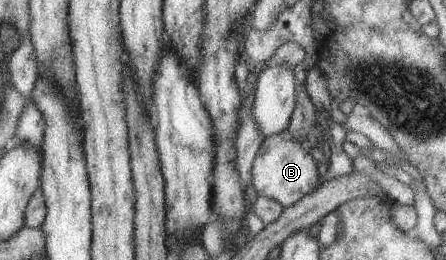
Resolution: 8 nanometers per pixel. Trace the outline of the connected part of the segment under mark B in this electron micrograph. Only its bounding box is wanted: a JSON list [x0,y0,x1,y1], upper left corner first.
[250,131,321,206]

